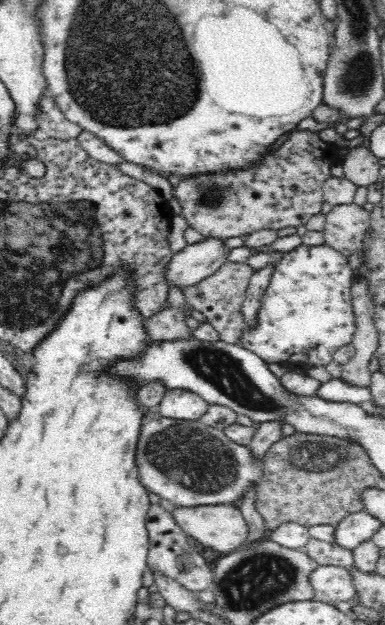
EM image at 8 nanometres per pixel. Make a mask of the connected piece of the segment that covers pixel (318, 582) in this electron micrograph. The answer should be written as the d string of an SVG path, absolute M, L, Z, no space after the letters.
M319 565L310 574L310 583L314 591L318 592L320 600L331 600L332 603L351 602L351 598L356 596L356 585L350 568Z

